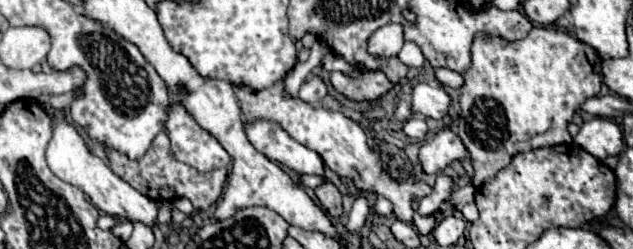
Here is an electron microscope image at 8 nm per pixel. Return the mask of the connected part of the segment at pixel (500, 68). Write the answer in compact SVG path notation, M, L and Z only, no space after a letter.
M534 26L526 38L516 42L488 38L484 34L476 36L472 46L472 68L464 74L464 80L466 82L460 94L462 116L458 122L458 136L472 160L472 186L478 188L506 168L518 152L534 150L532 138L538 134L548 132L548 146L572 142L568 122L588 98L600 94L602 60L588 44L576 40L572 34L552 26Z

